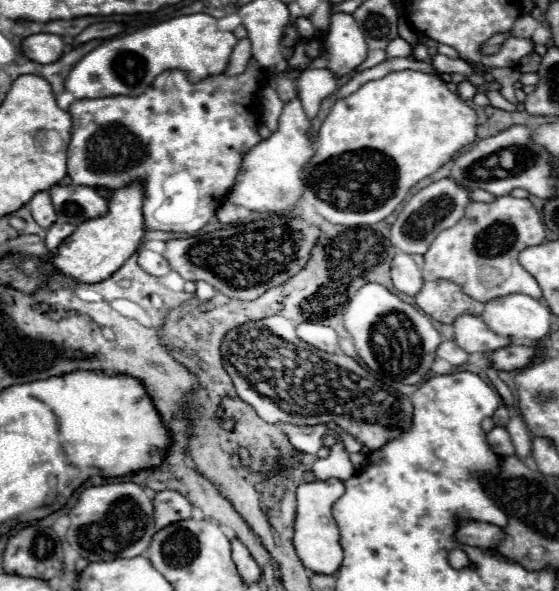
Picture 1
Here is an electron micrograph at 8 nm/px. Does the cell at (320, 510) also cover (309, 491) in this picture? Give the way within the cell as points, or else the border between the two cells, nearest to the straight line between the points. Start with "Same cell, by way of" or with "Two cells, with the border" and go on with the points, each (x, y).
Same cell, by way of (319, 501)

